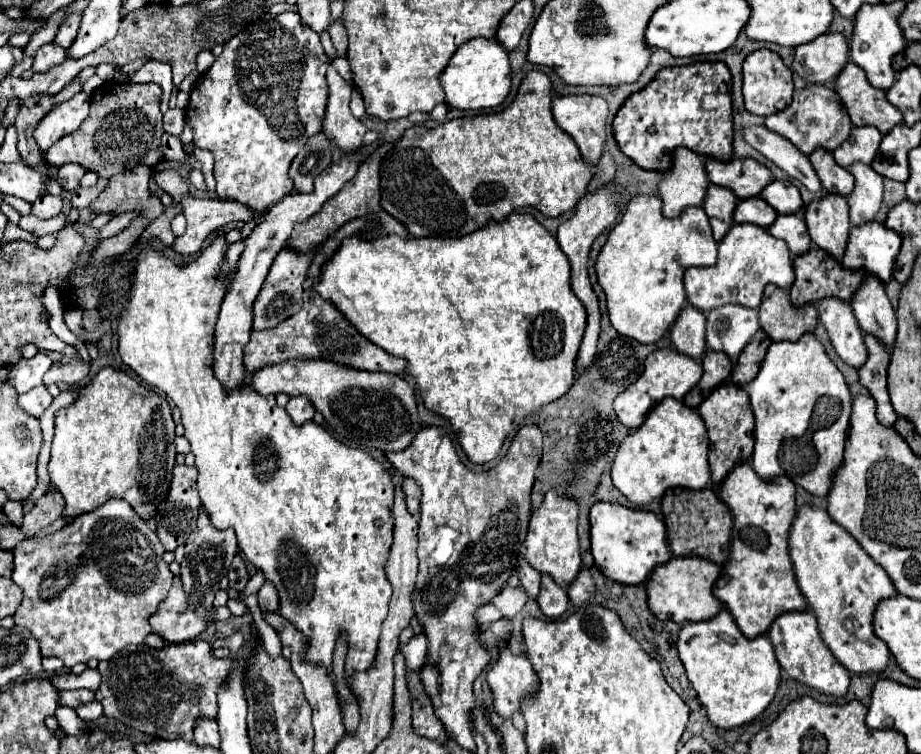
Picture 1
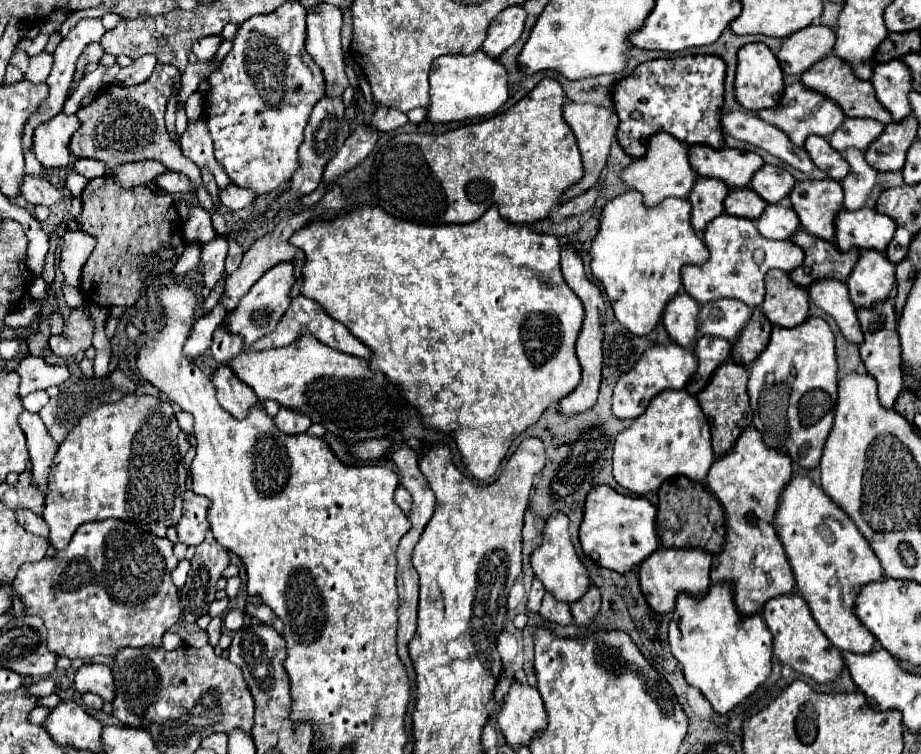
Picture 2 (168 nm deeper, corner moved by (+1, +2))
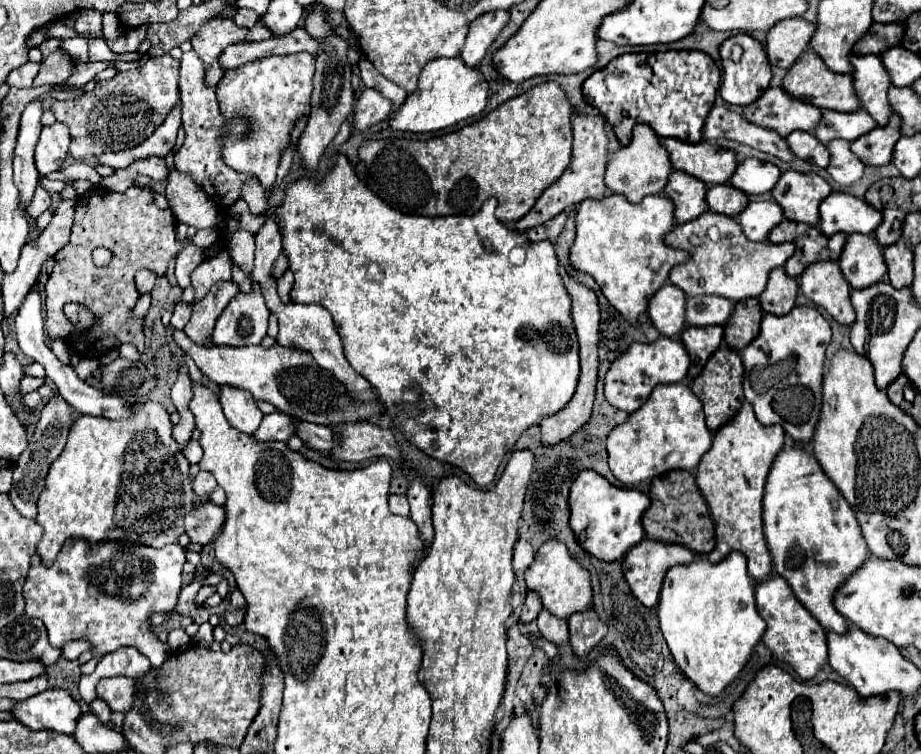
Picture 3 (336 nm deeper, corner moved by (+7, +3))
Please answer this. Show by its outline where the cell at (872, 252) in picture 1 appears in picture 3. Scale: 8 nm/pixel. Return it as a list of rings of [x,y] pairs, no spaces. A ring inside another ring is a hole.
[[[831,193],[821,203],[819,213],[821,213],[819,229],[827,237],[835,233],[871,235],[883,219],[883,215],[869,207],[869,203],[847,193]]]

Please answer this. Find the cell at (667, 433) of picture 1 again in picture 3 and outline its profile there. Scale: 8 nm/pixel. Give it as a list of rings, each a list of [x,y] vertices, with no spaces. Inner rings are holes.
[[[687,383],[655,387],[647,403],[629,415],[629,421],[617,425],[607,435],[607,453],[611,473],[627,487],[649,481],[671,469],[695,471],[701,457],[709,451],[713,435],[705,425],[703,405],[689,391]]]

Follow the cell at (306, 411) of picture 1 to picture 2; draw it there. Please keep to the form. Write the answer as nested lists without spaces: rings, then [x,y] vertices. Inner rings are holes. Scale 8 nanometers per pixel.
[[[281,408],[273,420],[275,420],[275,426],[289,436],[303,434],[311,426],[311,420],[307,416],[299,412],[291,412],[289,408]]]

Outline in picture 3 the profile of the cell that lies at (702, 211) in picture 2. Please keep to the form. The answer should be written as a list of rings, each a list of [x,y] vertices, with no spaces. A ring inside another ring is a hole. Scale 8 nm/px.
[[[673,171],[665,195],[675,203],[675,221],[679,225],[693,221],[709,209],[705,201],[707,185],[703,185],[699,179],[693,179],[685,171]]]

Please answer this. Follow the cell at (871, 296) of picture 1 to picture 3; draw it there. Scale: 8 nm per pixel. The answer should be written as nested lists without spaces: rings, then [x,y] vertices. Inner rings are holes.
[[[849,235],[839,267],[851,289],[871,287],[887,275],[883,249],[875,243],[873,235]]]

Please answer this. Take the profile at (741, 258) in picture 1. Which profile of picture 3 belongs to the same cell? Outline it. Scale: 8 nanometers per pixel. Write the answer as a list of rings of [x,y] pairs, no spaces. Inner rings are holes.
[[[703,213],[691,223],[677,225],[667,235],[667,241],[671,247],[691,253],[691,259],[677,265],[669,275],[671,283],[683,289],[687,297],[719,295],[731,301],[759,297],[765,289],[769,271],[775,267],[783,267],[785,261],[795,253],[793,243],[777,245],[771,241],[749,241],[743,235],[741,225],[733,217],[725,217],[719,213]]]

